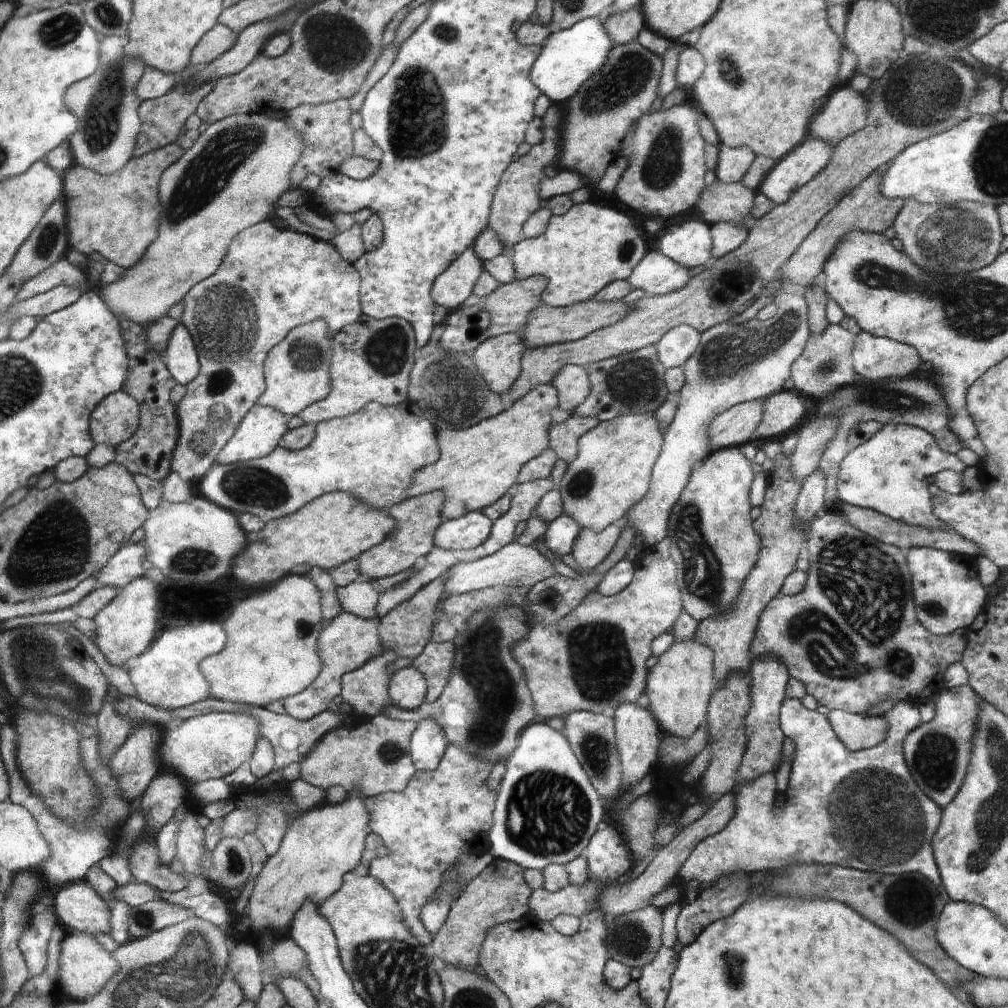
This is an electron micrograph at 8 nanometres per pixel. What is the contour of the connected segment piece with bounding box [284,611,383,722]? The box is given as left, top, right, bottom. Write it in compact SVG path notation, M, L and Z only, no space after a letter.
M345 611L334 617L332 624L326 626L325 631L321 632L320 639L317 641L318 656L322 661L321 673L305 691L284 699L286 713L294 720L306 722L306 720L311 720L314 716L332 708L332 700L341 694L341 677L346 672L362 668L368 660L372 660L374 656L382 652L378 624L377 617L360 618L356 614Z

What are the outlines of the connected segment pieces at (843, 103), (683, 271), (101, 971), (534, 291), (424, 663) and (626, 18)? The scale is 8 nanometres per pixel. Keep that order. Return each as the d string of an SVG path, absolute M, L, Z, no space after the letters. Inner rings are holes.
M841 86L827 98L822 112L818 112L810 124L812 138L836 145L850 134L866 126L866 100L861 92L849 86Z
M651 251L629 277L635 296L641 290L648 296L660 296L685 288L690 281L690 270L666 258L662 252Z
M67 934L62 942L62 954L60 954L60 977L58 981L57 992L63 991L63 994L71 998L72 1001L88 1001L94 999L108 986L110 980L114 979L114 976L120 972L120 964L118 960L114 958L114 954L110 950L106 950L92 934Z
M530 276L500 283L482 301L484 312L490 314L489 337L524 332L526 318L541 302L542 290L546 288L544 276Z
M430 640L420 656L409 665L410 668L418 670L422 676L425 676L426 684L429 686L426 692L429 702L438 700L438 696L445 691L453 669L453 661L454 644L452 641L438 643Z
M640 7L630 8L626 12L612 14L603 25L612 44L622 45L630 44L638 38L640 32L645 28L645 20Z

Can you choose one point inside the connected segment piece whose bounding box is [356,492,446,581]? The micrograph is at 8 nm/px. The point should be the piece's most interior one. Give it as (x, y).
(417, 519)

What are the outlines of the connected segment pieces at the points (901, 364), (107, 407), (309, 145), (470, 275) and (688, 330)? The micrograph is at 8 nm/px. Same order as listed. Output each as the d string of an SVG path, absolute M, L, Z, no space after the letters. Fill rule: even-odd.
M858 332L852 352L854 372L868 380L904 379L925 367L912 346Z
M124 390L114 392L93 410L90 426L94 441L118 448L136 436L141 419L140 402Z
M334 100L333 102L318 105L302 104L301 107L290 110L286 116L288 126L292 126L296 132L304 138L304 150L301 159L297 163L294 173L290 176L294 189L299 188L302 180L308 174L314 174L318 178L326 178L330 174L340 172L340 164L353 156L353 132L350 125L351 107L348 100Z
M466 248L440 276L434 280L432 286L432 300L434 304L445 307L448 312L456 310L474 290L478 276L482 275L482 264L474 248Z
M679 325L664 335L656 349L661 362L669 370L671 367L683 366L698 349L702 333L691 325Z

